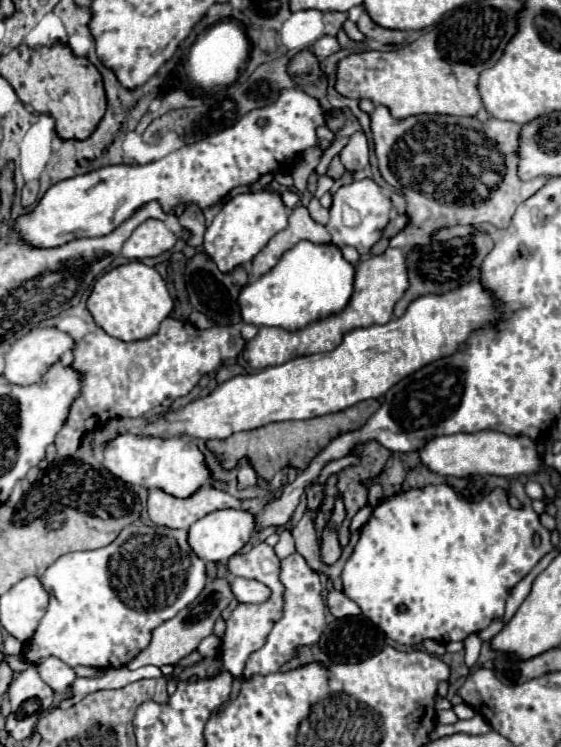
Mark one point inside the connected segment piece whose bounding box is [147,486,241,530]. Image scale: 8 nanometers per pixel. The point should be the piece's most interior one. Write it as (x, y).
(164, 510)

